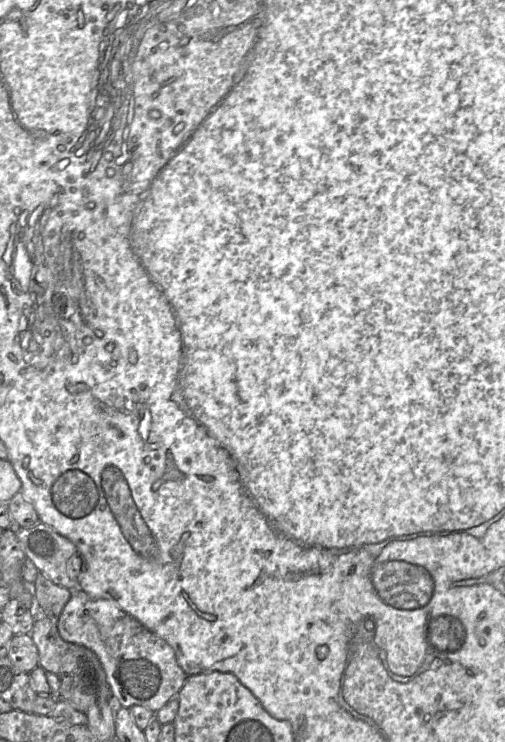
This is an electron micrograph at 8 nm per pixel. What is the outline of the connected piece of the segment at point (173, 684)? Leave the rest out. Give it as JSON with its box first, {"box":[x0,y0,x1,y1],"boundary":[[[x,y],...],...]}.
{"box":[57,590,187,713],"boundary":[[[73,590],[58,618],[57,629],[64,641],[84,646],[96,654],[117,707],[129,709],[137,705],[156,713],[177,696],[187,678],[166,641],[108,600],[91,599],[85,592]]]}

